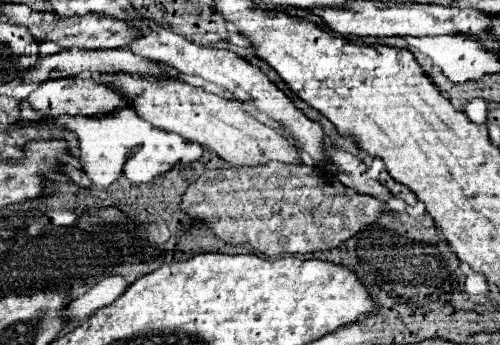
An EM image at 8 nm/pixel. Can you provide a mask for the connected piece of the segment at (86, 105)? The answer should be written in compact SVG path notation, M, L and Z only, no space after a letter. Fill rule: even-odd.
M57 78L57 80L47 80L43 84L39 84L39 88L35 92L29 94L27 98L29 106L35 112L41 112L47 118L55 118L55 116L101 116L107 112L113 112L115 108L125 106L125 102L121 100L121 96L117 96L117 92L109 92L109 88L101 88L101 84L97 84L93 78Z

